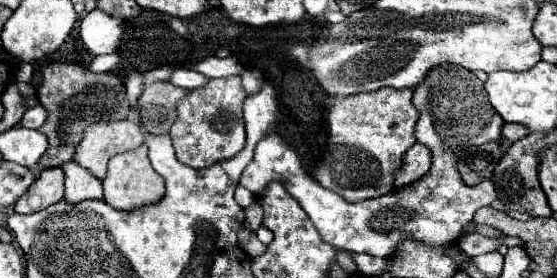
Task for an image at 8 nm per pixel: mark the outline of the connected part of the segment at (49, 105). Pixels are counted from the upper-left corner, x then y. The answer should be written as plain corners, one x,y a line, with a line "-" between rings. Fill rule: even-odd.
50,63
42,67
42,85
38,89
40,103
48,111
46,123
38,129
48,137
48,151
40,157
44,169
60,167
74,155
76,143
88,125
98,121
120,121
128,117
128,101
124,83
112,73
90,73
76,63

